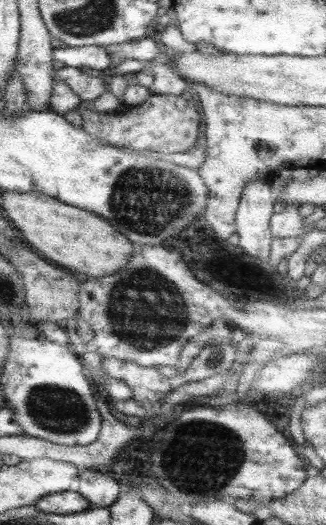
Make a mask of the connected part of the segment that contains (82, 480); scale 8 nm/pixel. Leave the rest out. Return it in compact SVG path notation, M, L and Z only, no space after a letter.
M103 470L78 473L73 488L91 507L109 507L121 490L116 477Z

